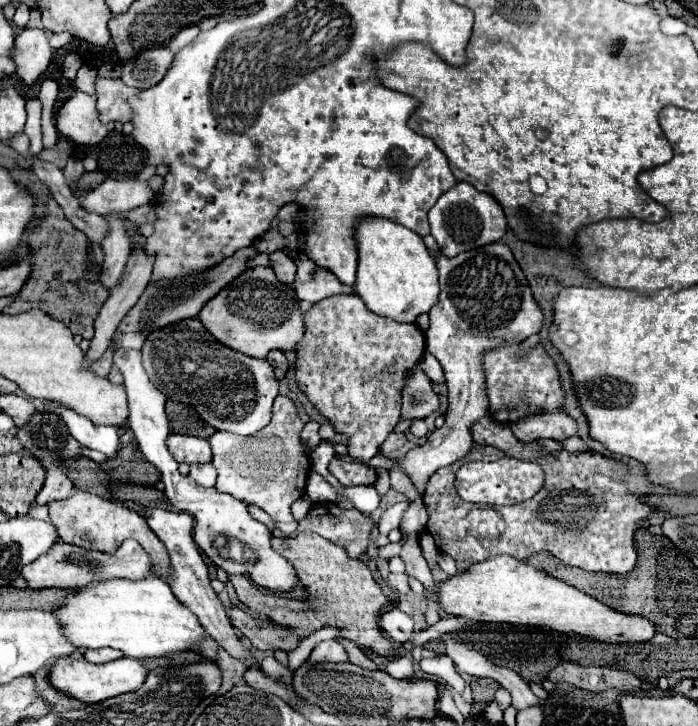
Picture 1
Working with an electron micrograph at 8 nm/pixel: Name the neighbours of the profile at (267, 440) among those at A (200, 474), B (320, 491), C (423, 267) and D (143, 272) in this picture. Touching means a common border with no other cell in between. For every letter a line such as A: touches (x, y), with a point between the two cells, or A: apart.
A: touches (216, 473)
B: touches (305, 482)
C: apart
D: apart

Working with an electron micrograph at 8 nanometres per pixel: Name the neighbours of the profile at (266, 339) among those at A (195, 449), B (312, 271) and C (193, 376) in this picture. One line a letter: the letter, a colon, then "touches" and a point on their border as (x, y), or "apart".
A: apart
B: touches (295, 292)
C: touches (227, 345)

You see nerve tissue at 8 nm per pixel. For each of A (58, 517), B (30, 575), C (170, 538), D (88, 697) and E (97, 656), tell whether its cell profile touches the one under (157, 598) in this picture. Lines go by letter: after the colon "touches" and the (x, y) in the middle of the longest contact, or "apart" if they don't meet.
A: touches (160, 577)
B: touches (112, 578)
C: touches (187, 607)
D: touches (132, 657)
E: touches (105, 647)

